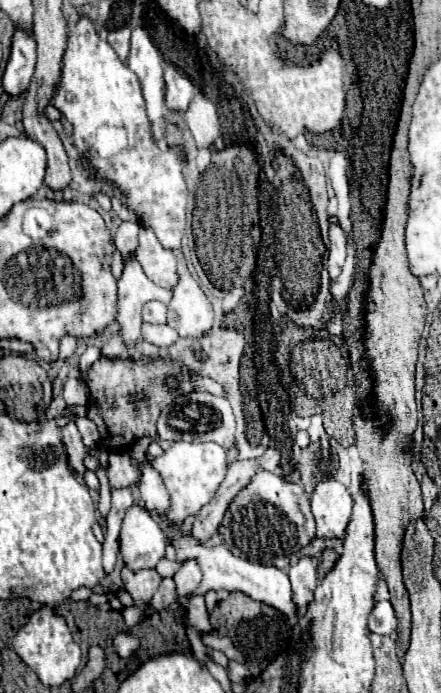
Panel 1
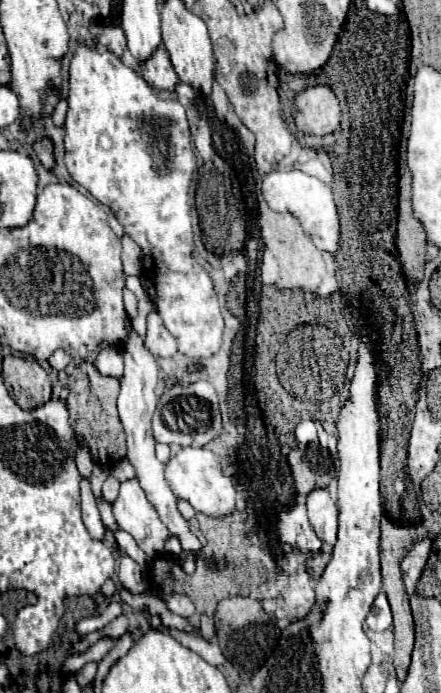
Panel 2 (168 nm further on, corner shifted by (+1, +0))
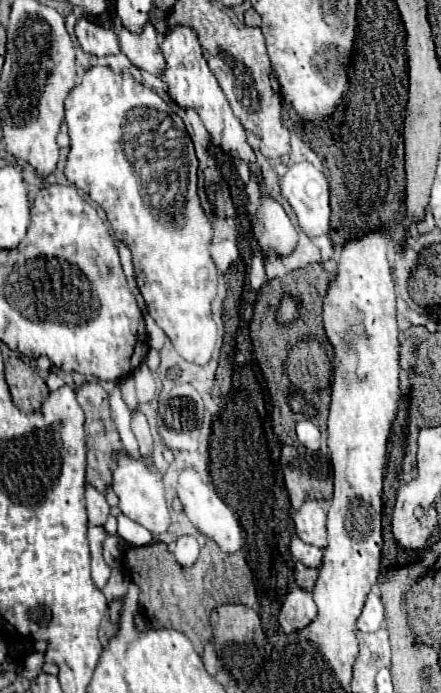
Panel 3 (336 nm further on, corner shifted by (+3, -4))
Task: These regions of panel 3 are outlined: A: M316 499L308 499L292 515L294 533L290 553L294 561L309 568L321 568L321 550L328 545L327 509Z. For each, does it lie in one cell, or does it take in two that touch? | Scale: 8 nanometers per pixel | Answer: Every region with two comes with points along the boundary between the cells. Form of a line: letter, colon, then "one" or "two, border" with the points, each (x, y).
A: two, border (295, 530), (296, 534), (303, 540), (322, 549)

